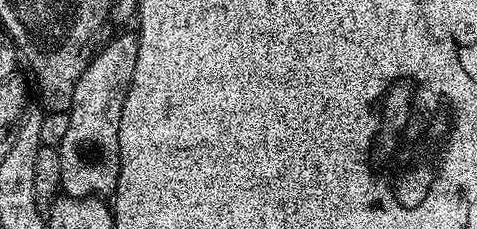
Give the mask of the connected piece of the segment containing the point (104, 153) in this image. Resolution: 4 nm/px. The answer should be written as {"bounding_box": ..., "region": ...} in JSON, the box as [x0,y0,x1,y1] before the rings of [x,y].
{"bounding_box":[57,31,139,200],"region":[[[134,31],[123,32],[106,41],[95,53],[94,58],[85,66],[81,78],[77,78],[77,86],[73,90],[71,106],[67,112],[69,130],[65,130],[65,138],[57,145],[61,162],[61,188],[72,200],[88,198],[107,198],[114,193],[119,177],[121,158],[119,157],[119,123],[121,110],[127,97],[127,91],[133,78],[133,70],[137,70],[137,50],[139,37]]]}

